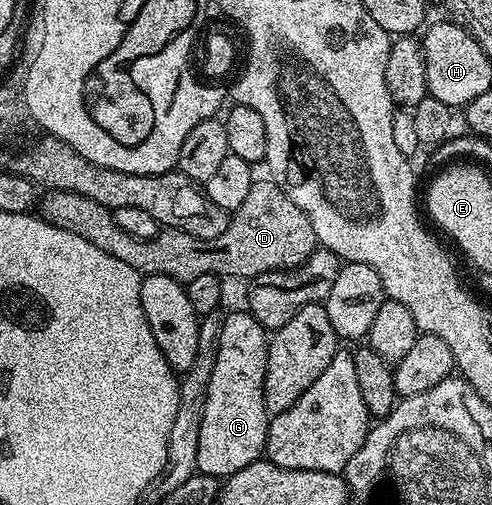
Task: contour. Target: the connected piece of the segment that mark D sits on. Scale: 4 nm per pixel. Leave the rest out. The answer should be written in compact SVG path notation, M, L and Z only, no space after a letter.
M258 178L253 182L243 205L239 205L239 209L232 212L229 227L223 229L223 233L219 233L219 237L210 239L200 239L174 227L158 230L157 235L150 239L136 239L124 232L123 229L119 229L119 225L115 225L113 213L108 207L99 205L99 201L91 201L91 197L83 197L74 191L49 191L46 199L44 196L40 200L39 215L51 225L55 225L59 229L67 229L71 233L75 233L75 237L83 237L83 241L91 241L91 245L95 245L95 249L103 249L103 253L111 253L111 257L131 265L131 269L135 269L143 277L166 275L175 281L186 284L195 281L195 277L203 277L203 273L211 273L222 277L234 275L237 279L252 281L257 275L268 271L288 271L299 266L300 263L306 263L319 246L315 237L315 229L311 229L311 221L307 217L307 213L303 213L303 209L299 209L299 205L295 205L295 201L291 201L291 197L287 197L285 190L277 186L272 178L264 178Z

